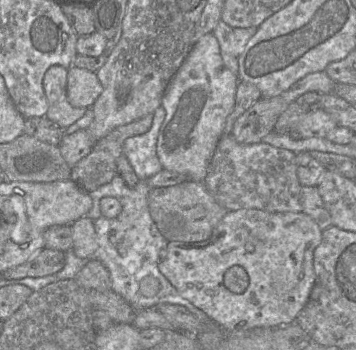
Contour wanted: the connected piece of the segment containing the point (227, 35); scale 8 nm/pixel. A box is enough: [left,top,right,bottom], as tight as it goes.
[212,20,256,75]

